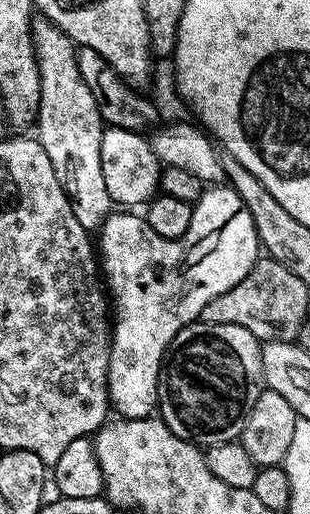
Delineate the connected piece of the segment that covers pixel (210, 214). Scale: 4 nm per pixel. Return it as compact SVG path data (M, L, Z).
M210 185L203 190L201 197L194 203L194 212L192 213L192 221L188 224L188 233L184 233L180 237L175 239L160 237L160 233L156 233L156 229L152 229L141 214L131 213L126 209L115 210L103 221L100 228L101 235L100 267L104 272L104 283L108 288L109 298L112 300L112 342L110 344L108 385L106 388L110 391L111 408L115 412L118 411L117 414L121 418L144 419L153 416L158 406L158 378L162 368L162 358L166 356L166 350L172 341L172 337L176 337L176 333L180 333L180 329L184 329L189 323L195 322L201 316L204 305L208 305L208 301L212 301L212 297L220 297L220 293L228 293L228 289L232 289L232 285L244 281L244 277L248 277L248 273L254 268L255 263L258 262L260 258L260 244L258 234L256 233L256 225L252 221L252 213L248 213L248 209L236 201L233 187L229 185Z

